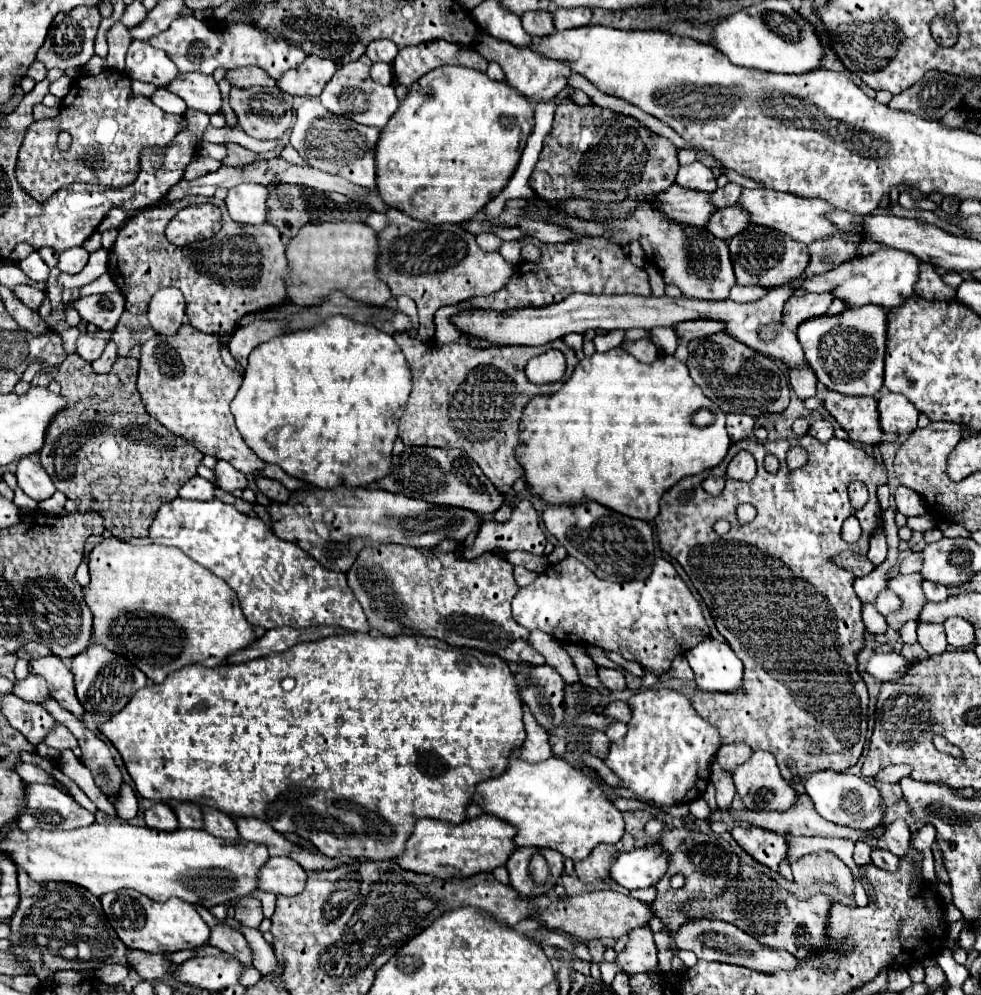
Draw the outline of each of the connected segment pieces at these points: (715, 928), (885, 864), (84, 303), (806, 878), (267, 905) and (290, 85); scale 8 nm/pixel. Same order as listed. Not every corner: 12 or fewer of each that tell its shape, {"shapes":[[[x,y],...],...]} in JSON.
{"shapes":[[[726,921],[684,923],[678,949],[760,973],[796,969],[786,949],[760,945]],[[882,849],[872,851],[872,863],[896,871],[900,859]],[[120,291],[80,297],[74,309],[102,331],[124,311]],[[830,851],[792,863],[802,887],[834,883],[854,899],[852,871]],[[260,889],[250,895],[260,899],[264,917],[272,917],[276,895]],[[308,55],[278,87],[290,95],[316,97],[336,73],[334,61]]]}

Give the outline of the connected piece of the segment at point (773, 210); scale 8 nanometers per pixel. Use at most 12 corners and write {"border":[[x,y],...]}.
{"border":[[742,189],[750,223],[806,245],[844,233],[822,199]]}

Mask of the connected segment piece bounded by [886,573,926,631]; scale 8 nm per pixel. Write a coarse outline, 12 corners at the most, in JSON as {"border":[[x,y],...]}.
{"border":[[918,573],[896,575],[890,585],[902,609],[886,617],[892,629],[918,619],[926,603]]}

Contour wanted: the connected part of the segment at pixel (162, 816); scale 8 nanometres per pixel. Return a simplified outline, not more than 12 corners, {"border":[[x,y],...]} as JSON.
{"border":[[154,803],[144,813],[148,827],[174,831],[176,813],[166,803]]}

